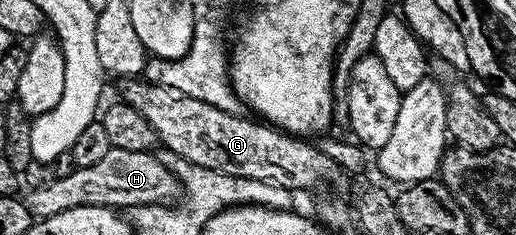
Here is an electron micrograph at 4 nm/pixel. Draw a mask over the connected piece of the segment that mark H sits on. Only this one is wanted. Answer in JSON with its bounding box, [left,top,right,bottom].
[26,148,182,218]

